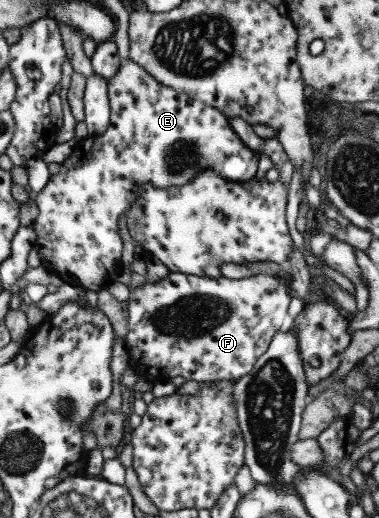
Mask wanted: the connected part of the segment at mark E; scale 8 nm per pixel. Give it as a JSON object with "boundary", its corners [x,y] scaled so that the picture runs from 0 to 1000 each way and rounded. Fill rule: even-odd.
{"boundary":[[[325,112],[319,116],[314,141],[285,156],[285,189],[290,195],[293,228],[288,228],[280,255],[272,255],[269,261],[235,261],[214,272],[201,270],[187,299],[158,317],[156,330],[142,340],[132,340],[113,369],[98,373],[92,390],[103,403],[103,413],[84,434],[87,444],[98,452],[87,481],[98,483],[106,490],[113,514],[140,527],[150,527],[150,533],[161,535],[166,542],[195,554],[216,554],[219,558],[248,562],[261,562],[277,554],[288,542],[298,541],[314,515],[322,514],[325,465],[319,465],[314,421],[319,421],[319,413],[338,417],[338,407],[346,405],[346,398],[356,394],[356,382],[361,382],[361,371],[372,355],[404,355],[409,363],[483,359],[483,355],[499,355],[499,351],[509,349],[541,328],[557,328],[567,332],[567,338],[604,351],[652,351],[675,340],[686,309],[678,293],[668,293],[668,290],[631,266],[631,261],[615,253],[615,245],[599,236],[599,226],[588,218],[567,208],[544,205],[525,193],[507,193],[483,178],[467,178],[456,170],[433,166],[433,162],[401,151],[377,131],[351,122],[340,112]]]}

